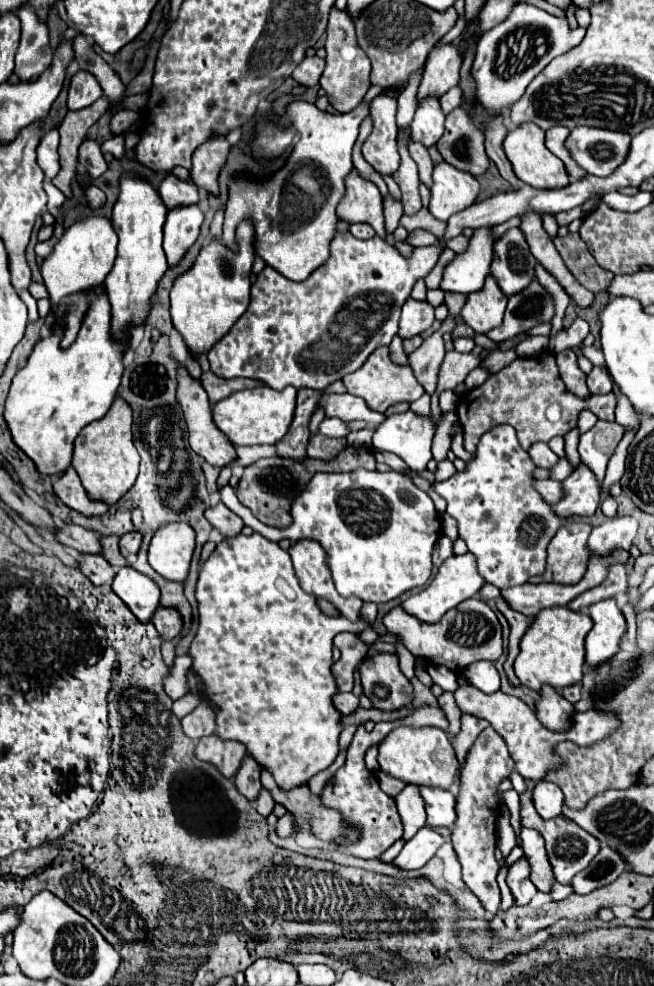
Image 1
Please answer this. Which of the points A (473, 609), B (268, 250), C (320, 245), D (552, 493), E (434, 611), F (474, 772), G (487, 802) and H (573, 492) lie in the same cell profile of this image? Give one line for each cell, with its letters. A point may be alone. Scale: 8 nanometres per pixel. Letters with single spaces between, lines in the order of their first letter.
A
B C
D
E
F G
H

